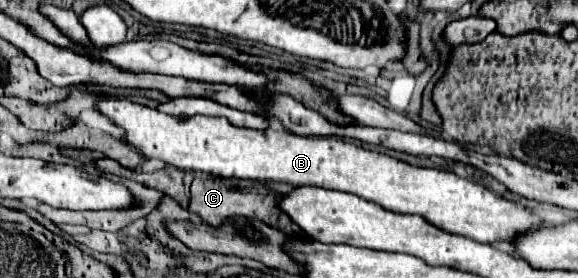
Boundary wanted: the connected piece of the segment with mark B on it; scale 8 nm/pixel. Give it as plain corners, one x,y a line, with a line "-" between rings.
98,100
96,108
100,114
104,114
108,120
112,120
118,128
124,130
122,140
136,148
146,158
158,158
166,162
168,166
190,170
190,172
204,172
212,176
222,178
252,178
252,180
274,180
284,182
292,186
318,186
328,190
342,190
356,194
364,200
376,202
386,210
400,212
400,214
418,214
424,216
430,224
436,224
436,228
444,228
446,232
452,232
456,236
466,236
476,242
510,242
516,234
526,232
530,228
542,226
542,220
534,214
526,212
524,206
514,204
502,196
496,196
494,192
486,190
482,184
476,184
466,178
458,178
454,172
436,170
436,168
418,168
410,166
402,160
396,160
386,154
378,154
372,150
364,150
352,142
344,142
334,136
298,136
288,130
252,130
252,128
238,128
232,126
226,118
212,118
212,116
192,116
192,118
176,118
170,114
164,114
156,108
148,108
142,104
134,104
130,100

